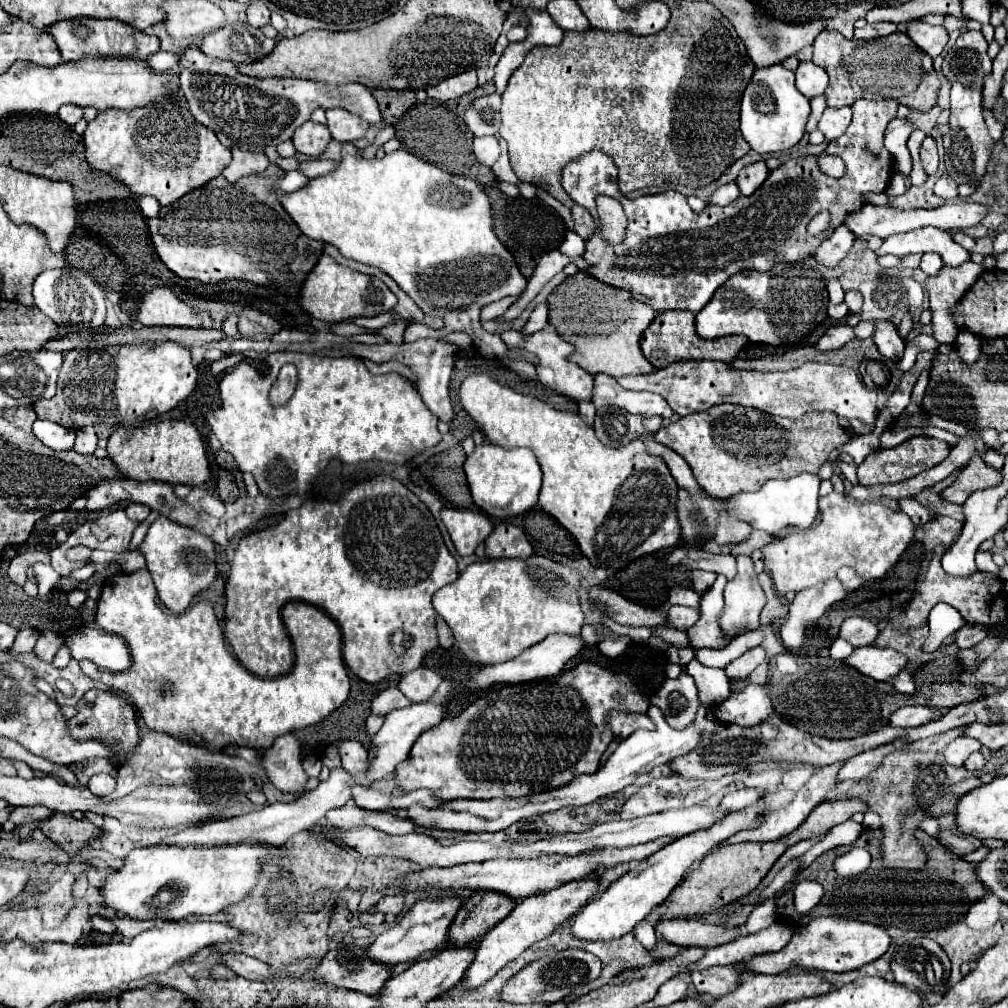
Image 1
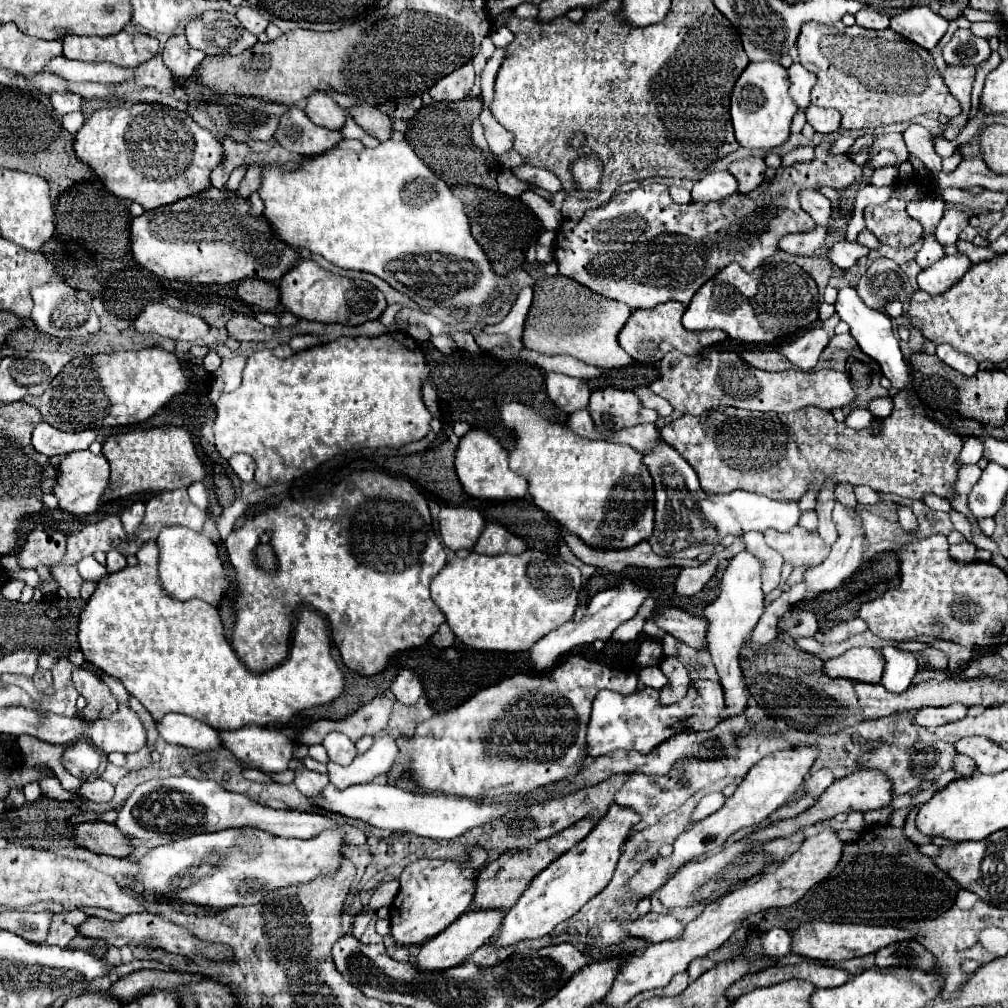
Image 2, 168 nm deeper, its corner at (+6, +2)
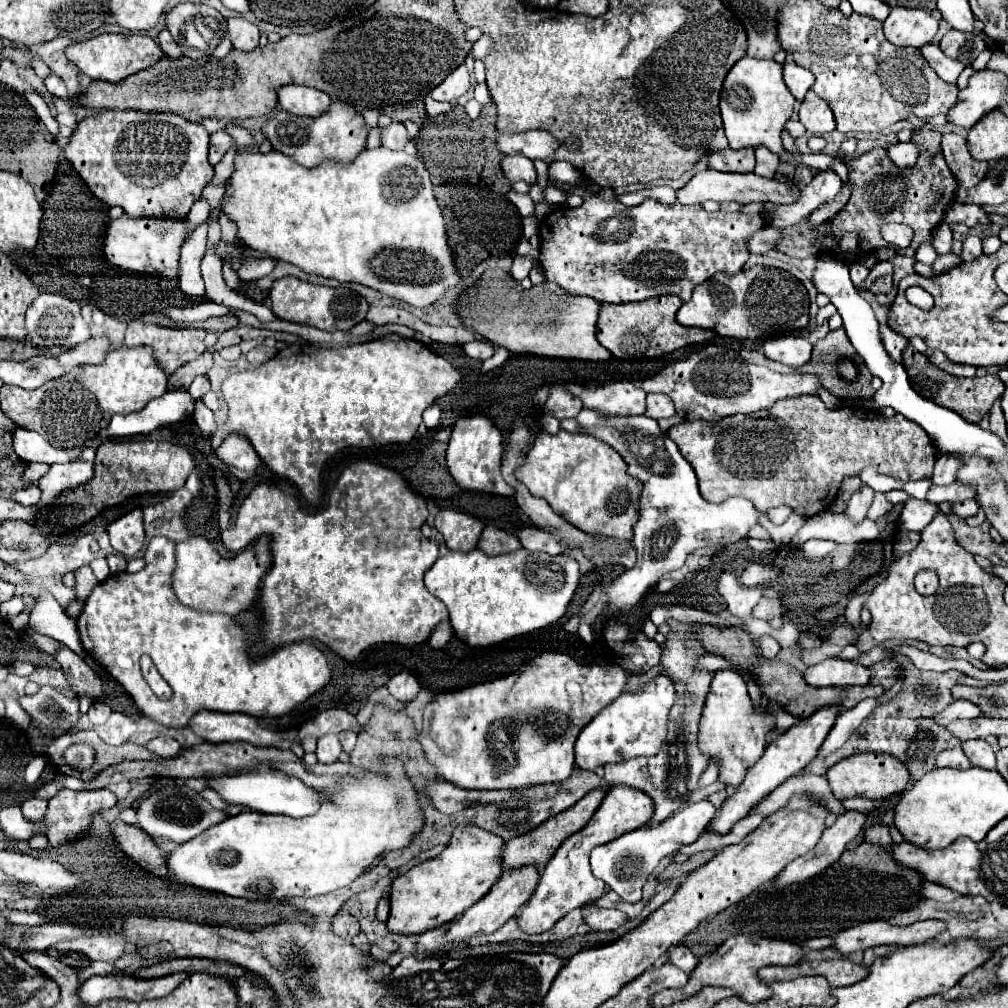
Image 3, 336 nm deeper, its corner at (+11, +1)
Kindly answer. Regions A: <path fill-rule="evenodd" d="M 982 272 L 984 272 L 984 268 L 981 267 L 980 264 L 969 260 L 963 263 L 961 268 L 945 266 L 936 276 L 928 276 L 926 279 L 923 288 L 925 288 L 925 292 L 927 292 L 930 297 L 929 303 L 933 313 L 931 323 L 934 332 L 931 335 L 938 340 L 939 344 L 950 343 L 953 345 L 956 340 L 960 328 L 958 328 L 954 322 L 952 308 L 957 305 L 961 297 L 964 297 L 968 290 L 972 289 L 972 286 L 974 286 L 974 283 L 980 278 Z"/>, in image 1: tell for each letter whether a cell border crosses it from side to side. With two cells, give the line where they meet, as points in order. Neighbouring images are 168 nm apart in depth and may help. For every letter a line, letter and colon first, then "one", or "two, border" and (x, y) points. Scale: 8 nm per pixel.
A: one

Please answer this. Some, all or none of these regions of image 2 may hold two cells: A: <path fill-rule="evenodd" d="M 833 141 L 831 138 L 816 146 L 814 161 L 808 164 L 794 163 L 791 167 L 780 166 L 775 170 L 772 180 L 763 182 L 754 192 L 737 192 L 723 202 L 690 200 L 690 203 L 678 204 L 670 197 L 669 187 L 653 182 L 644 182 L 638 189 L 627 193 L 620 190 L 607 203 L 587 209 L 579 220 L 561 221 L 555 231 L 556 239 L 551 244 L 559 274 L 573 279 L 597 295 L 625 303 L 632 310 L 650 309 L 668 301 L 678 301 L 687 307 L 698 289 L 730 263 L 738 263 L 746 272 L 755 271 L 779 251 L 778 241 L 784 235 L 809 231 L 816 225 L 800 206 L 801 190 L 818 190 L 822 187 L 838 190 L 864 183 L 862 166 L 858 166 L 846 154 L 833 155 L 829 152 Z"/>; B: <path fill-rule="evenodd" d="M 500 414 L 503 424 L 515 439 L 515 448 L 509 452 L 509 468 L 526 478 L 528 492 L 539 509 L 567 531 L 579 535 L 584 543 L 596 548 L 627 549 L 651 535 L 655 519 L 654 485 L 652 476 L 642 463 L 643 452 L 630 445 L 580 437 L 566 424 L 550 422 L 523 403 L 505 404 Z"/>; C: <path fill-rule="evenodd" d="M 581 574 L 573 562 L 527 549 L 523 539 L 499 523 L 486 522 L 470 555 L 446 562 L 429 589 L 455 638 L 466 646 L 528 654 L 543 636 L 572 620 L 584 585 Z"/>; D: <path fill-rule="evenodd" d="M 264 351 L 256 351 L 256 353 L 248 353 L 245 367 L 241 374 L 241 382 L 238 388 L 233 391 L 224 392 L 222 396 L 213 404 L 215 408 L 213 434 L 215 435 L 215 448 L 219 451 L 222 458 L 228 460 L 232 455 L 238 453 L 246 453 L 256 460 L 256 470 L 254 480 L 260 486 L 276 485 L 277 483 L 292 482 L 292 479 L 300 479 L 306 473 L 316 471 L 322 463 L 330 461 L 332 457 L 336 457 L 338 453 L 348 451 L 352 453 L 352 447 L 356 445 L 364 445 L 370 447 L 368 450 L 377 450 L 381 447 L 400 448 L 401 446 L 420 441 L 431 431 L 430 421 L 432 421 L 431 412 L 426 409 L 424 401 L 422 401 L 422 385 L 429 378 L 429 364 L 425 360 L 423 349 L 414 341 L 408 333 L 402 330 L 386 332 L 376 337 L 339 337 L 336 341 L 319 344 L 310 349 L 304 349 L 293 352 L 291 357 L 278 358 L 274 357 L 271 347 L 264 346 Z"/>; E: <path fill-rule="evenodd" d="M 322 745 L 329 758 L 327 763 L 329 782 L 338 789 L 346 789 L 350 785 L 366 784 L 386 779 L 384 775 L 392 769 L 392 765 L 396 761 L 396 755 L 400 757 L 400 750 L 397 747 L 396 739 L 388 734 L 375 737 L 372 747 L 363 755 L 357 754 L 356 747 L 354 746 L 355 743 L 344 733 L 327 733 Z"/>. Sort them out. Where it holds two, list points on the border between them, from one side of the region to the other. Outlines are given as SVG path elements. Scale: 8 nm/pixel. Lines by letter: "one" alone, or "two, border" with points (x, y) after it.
A: one
B: one
C: two, border (473, 550), (486, 555), (513, 554), (527, 550)
D: one
E: two, border (357, 754), (347, 765), (340, 765), (332, 760), (328, 760)

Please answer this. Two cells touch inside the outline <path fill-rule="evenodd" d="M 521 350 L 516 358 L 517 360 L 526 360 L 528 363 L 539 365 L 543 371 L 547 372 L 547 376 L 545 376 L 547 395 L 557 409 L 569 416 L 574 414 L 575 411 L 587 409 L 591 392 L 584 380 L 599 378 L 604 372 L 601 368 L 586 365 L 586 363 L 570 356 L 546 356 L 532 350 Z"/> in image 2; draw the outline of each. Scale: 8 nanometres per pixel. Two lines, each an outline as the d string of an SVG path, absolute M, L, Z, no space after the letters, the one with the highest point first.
M521 349L517 360L526 360L528 363L539 365L545 372L559 372L580 380L594 380L603 374L601 368L586 365L570 356L546 356L532 350Z
M547 372L545 383L549 399L560 411L570 416L575 411L587 409L591 392L583 380L559 372Z

